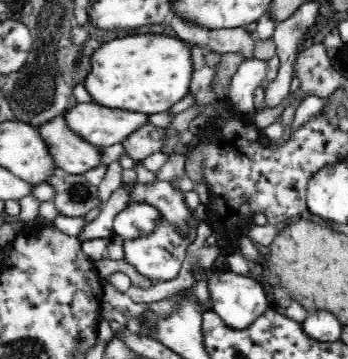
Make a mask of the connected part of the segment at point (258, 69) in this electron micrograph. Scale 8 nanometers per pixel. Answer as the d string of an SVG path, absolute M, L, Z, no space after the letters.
M247 59L239 65L231 79L229 95L226 98L235 113L253 115L253 91L266 79L267 70L267 61L261 59Z

